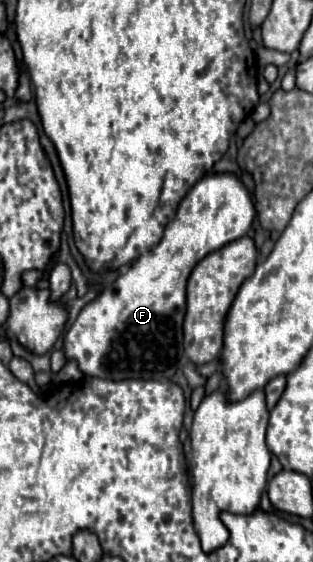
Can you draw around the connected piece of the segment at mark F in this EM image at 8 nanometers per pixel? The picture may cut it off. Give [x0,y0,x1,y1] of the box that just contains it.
[64,173,256,381]

